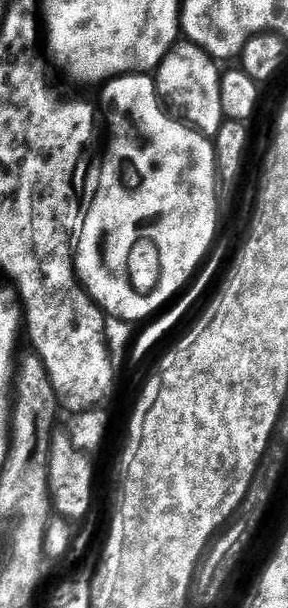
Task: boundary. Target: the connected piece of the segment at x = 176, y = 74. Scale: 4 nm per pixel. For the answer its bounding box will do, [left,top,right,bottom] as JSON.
[154,41,225,137]

